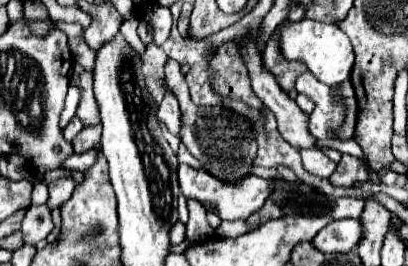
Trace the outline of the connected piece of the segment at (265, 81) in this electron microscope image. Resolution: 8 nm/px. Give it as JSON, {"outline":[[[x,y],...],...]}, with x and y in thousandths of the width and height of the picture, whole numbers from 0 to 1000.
{"outline":[[[623,154],[593,162],[588,199],[593,199],[598,244],[608,252],[613,312],[618,312],[618,335],[623,335],[627,365],[632,365],[632,372],[676,432],[676,447],[681,447],[681,492],[686,492],[686,508],[691,508],[711,545],[721,545],[721,553],[735,553],[735,560],[745,560],[745,553],[775,553],[775,545],[770,545],[775,523],[755,500],[755,432],[740,425],[735,402],[686,335],[686,320],[676,312],[676,297],[672,297],[657,267],[642,259],[642,214],[637,214],[632,192],[627,192],[627,162],[623,162]]]}

